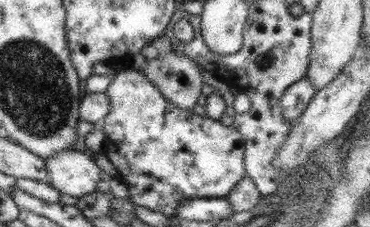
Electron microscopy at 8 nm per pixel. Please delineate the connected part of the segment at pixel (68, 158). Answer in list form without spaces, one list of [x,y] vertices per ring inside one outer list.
[[[62,151],[44,158],[48,184],[61,194],[76,198],[96,191],[100,168],[83,151]]]

